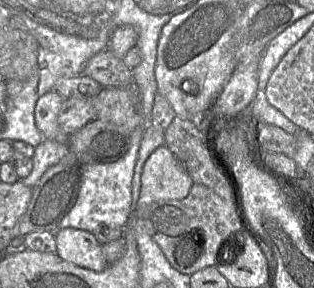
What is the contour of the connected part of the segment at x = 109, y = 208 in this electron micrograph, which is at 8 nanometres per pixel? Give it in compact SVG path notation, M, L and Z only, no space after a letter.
M135 128L130 135L129 148L119 160L111 163L88 164L74 206L61 220L58 230L76 228L93 233L98 227L124 229L131 215L132 179L144 128Z

